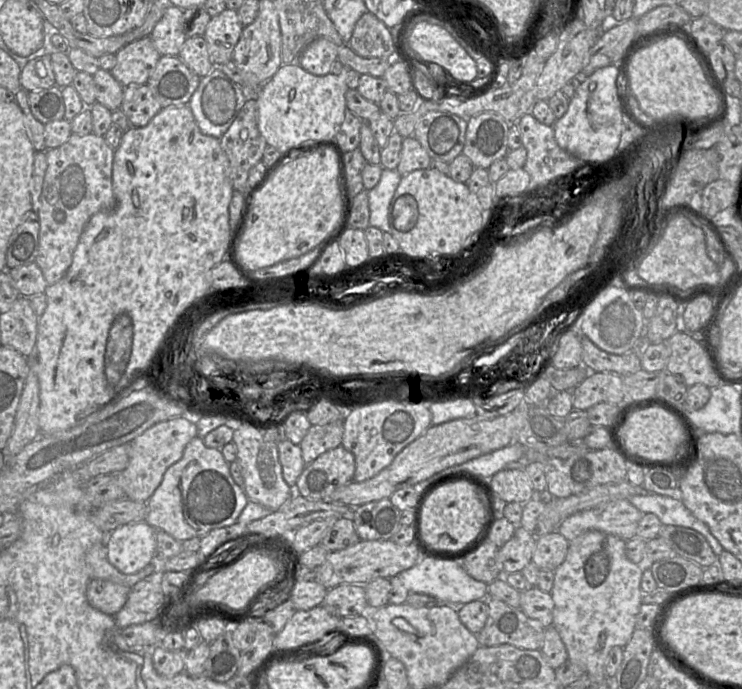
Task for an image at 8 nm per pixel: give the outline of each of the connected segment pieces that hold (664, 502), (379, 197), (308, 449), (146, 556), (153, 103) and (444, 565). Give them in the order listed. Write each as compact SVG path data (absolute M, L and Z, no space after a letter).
M651 492L634 495L628 500L643 514L652 513L656 515L662 525L682 526L699 532L705 537L717 556L720 556L724 551L722 545L711 533L708 526L697 519L681 500Z
M382 169L379 182L368 191L369 225L390 232L389 206L400 183L401 175L396 169Z
M343 419L325 425L311 425L299 446L305 465L322 453L341 445L344 432Z
M145 521L122 525L106 535L108 561L130 575L143 570L156 556L156 529Z
M147 83L130 84L124 87L121 109L131 126L143 127L161 110L161 105Z
M422 556L409 569L398 574L410 592L423 593L439 600L439 603L461 606L471 601L486 599L488 584L471 577L463 568L461 561L451 561Z

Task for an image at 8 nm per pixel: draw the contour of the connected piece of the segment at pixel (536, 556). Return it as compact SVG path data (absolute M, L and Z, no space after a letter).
M557 530L538 537L531 562L539 570L554 571L564 561L568 545L569 542Z

